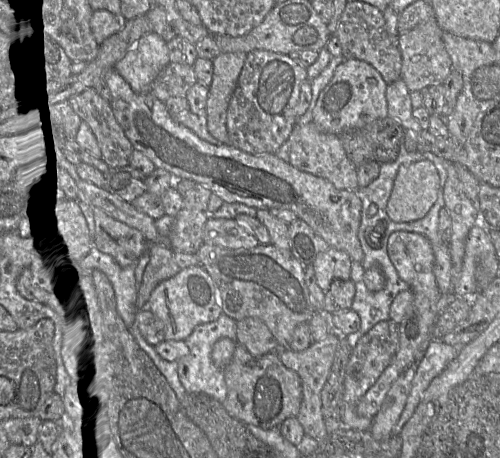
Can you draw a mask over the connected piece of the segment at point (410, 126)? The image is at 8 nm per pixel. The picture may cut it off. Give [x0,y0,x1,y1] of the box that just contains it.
[386,78,424,134]

